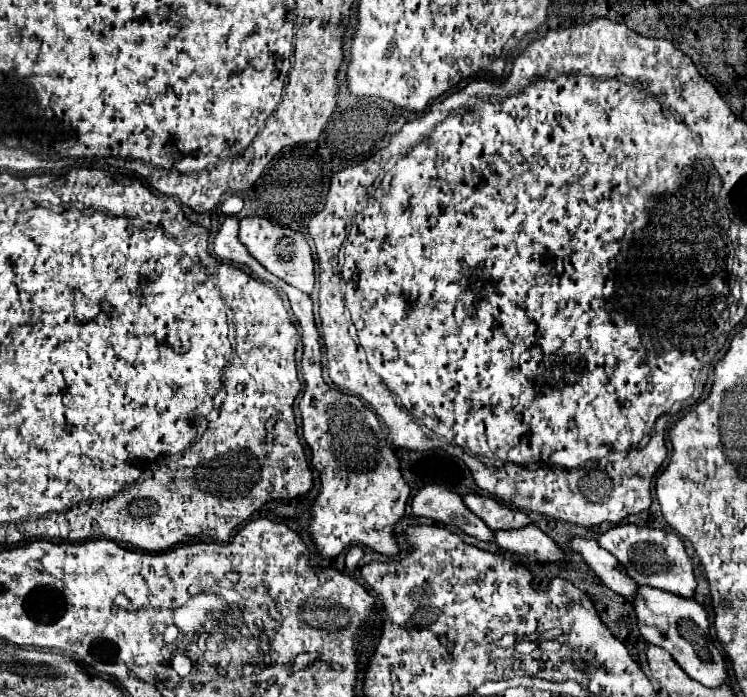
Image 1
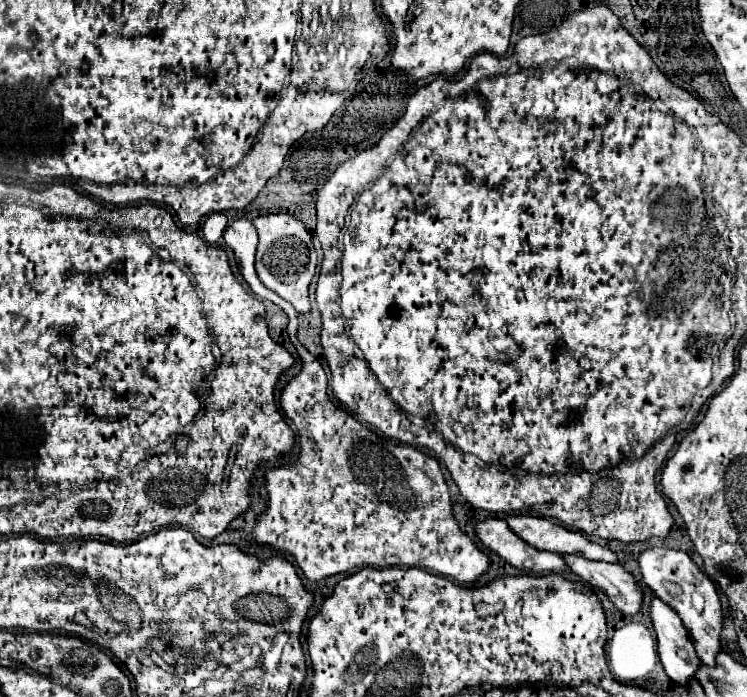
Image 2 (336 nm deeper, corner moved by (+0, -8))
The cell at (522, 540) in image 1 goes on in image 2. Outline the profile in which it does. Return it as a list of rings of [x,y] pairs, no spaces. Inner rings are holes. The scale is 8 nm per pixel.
[[[566,556],[566,562],[574,574],[584,578],[590,586],[602,590],[622,614],[634,616],[640,612],[644,592],[638,580],[620,564],[596,562],[584,556]]]

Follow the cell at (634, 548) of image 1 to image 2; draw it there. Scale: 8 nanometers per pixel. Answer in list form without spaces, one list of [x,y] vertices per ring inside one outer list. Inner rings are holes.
[[[648,548],[640,554],[640,570],[644,584],[652,588],[656,596],[682,618],[698,656],[706,666],[716,666],[716,656],[722,650],[720,646],[720,632],[724,628],[724,614],[720,606],[720,598],[716,592],[714,582],[692,562],[692,558],[686,552],[680,550],[668,550],[668,548]]]

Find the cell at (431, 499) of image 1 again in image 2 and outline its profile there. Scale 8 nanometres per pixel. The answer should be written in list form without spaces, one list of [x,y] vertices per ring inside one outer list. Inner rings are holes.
[[[484,520],[476,524],[476,534],[498,556],[502,556],[506,562],[510,562],[514,568],[526,570],[526,572],[566,572],[568,564],[562,554],[538,550],[530,544],[526,544],[522,538],[518,538],[504,520]]]

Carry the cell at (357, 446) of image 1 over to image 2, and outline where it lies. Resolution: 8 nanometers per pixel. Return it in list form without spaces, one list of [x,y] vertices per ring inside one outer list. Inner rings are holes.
[[[246,218],[230,222],[230,226],[224,230],[224,242],[234,252],[234,258],[240,266],[240,274],[244,276],[252,292],[262,300],[270,300],[278,304],[286,312],[288,316],[286,332],[302,362],[302,370],[282,388],[280,394],[280,406],[296,426],[300,452],[296,460],[276,466],[264,474],[268,506],[258,516],[256,526],[252,530],[254,542],[260,548],[272,548],[276,552],[292,554],[308,580],[322,580],[364,566],[372,566],[372,568],[416,566],[416,568],[426,568],[434,574],[454,578],[460,584],[474,584],[482,574],[488,572],[490,562],[488,556],[476,546],[476,542],[470,536],[466,536],[466,532],[458,526],[452,514],[450,492],[444,482],[438,460],[430,458],[428,454],[412,446],[378,436],[376,432],[354,420],[346,410],[330,402],[326,392],[328,380],[322,364],[296,338],[296,330],[298,330],[296,310],[292,310],[292,306],[288,306],[288,302],[284,302],[276,292],[268,290],[256,276],[254,254],[256,254],[258,234],[254,224]]]

